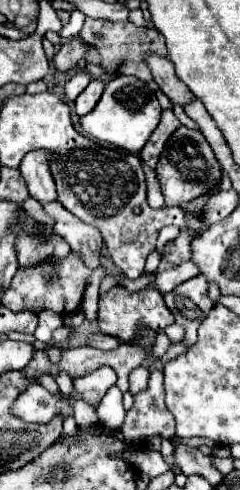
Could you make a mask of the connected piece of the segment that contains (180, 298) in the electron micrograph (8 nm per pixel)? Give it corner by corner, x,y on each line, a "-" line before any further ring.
199,274
185,284
179,284
175,290
165,294
165,304
175,316
175,322
185,328
181,344
191,348
197,340
197,328
201,326
203,316
213,308
213,302
207,296
207,280

